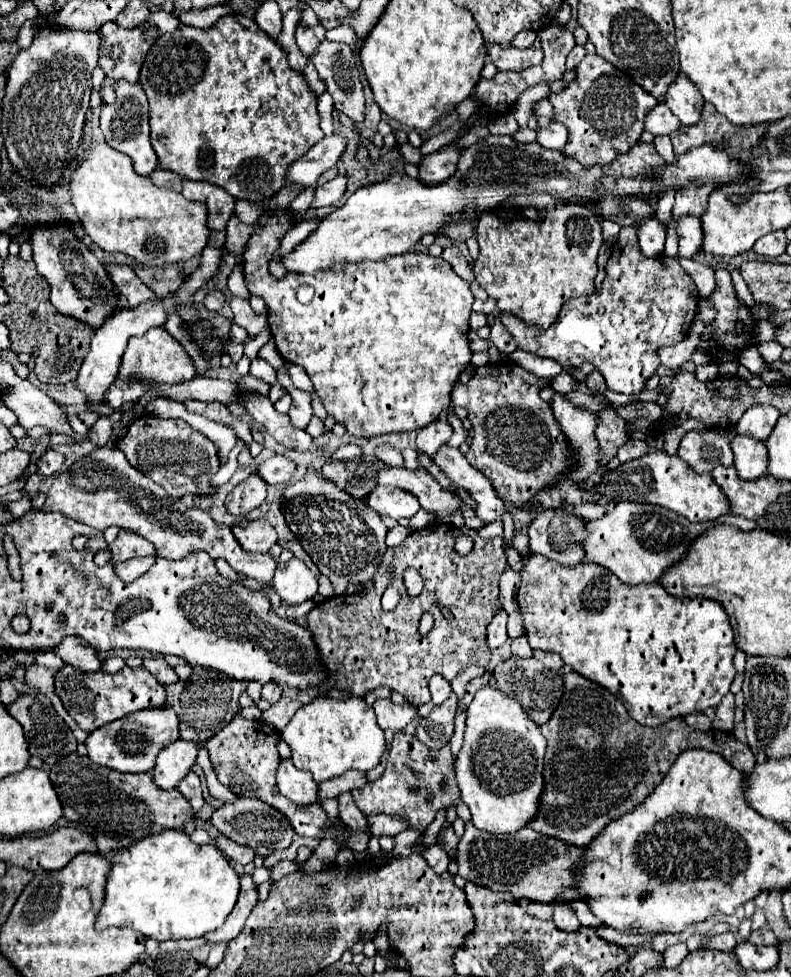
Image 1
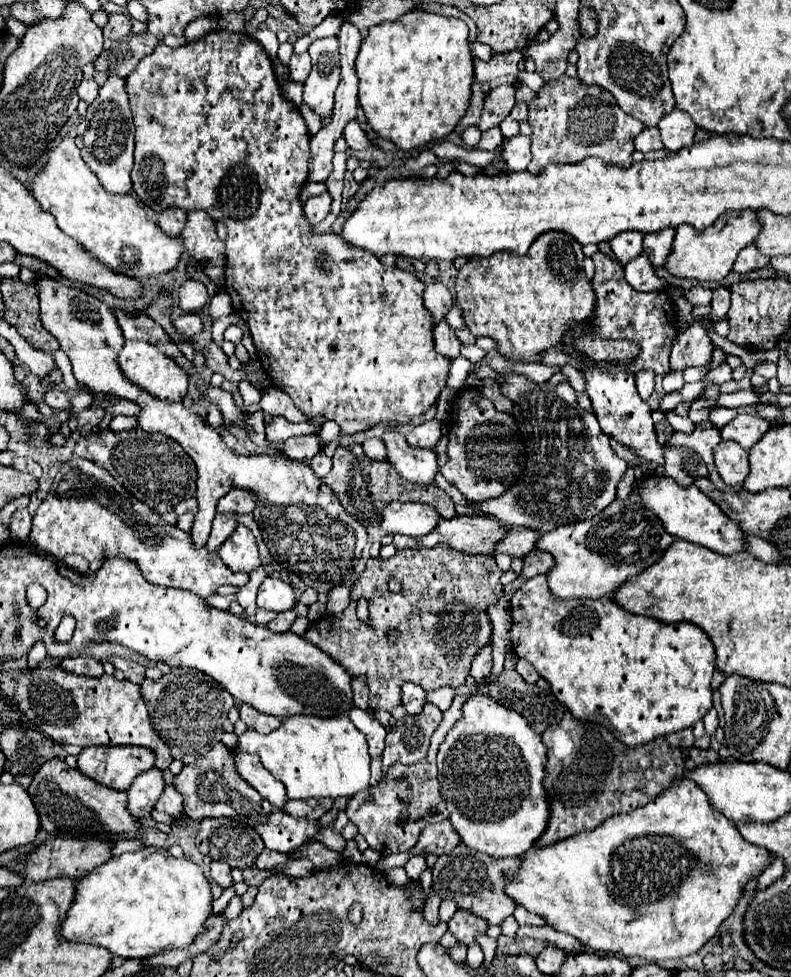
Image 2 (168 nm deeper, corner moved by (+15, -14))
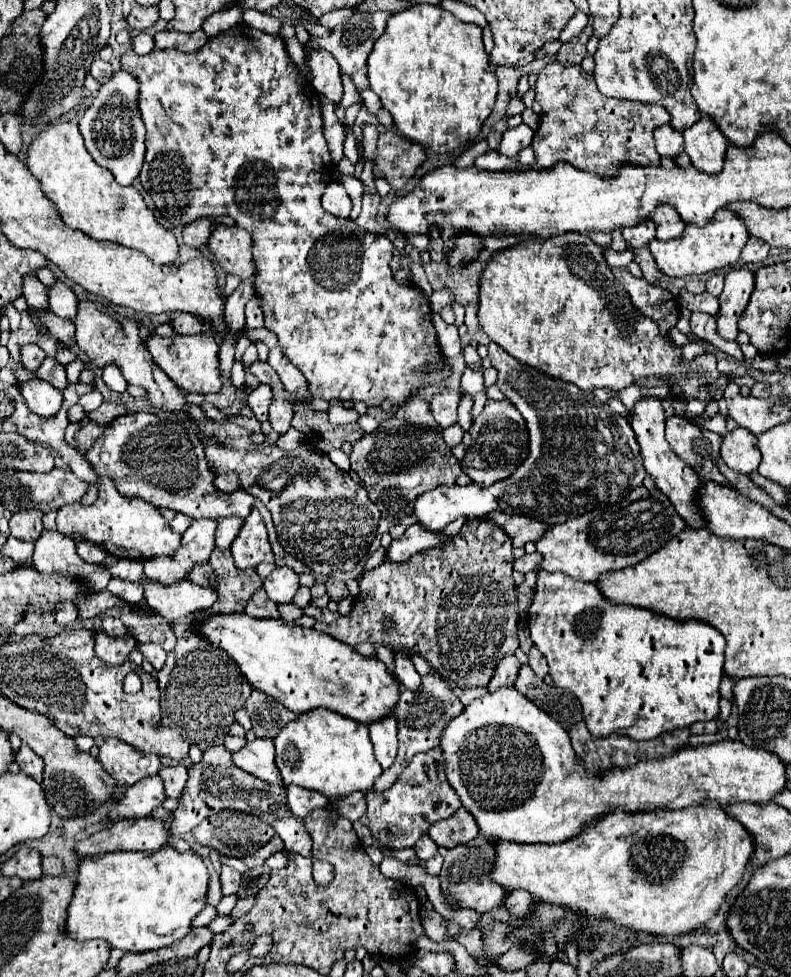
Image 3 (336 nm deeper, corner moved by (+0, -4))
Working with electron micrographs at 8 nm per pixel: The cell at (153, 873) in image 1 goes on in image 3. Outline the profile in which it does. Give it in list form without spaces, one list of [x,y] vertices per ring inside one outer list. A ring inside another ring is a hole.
[[[165,845],[155,853],[103,853],[83,857],[77,871],[65,931],[79,941],[103,939],[113,949],[133,953],[161,949],[187,935],[193,917],[205,907],[207,867],[193,851],[179,853]]]

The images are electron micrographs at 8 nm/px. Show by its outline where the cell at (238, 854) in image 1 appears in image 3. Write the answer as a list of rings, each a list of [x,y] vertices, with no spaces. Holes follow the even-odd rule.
[[[223,867],[223,871],[221,871],[221,893],[233,895],[239,887],[239,881],[241,881],[241,873],[237,873],[229,867]]]

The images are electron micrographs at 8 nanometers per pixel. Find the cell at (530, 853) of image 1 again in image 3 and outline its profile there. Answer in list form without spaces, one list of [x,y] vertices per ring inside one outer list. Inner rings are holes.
[[[477,837],[465,845],[449,849],[443,861],[443,869],[439,873],[441,895],[445,897],[445,901],[449,905],[453,903],[459,909],[473,909],[477,913],[487,913],[499,907],[501,901],[507,897],[507,891],[489,877],[493,869],[493,859],[495,859],[495,847],[485,837]]]

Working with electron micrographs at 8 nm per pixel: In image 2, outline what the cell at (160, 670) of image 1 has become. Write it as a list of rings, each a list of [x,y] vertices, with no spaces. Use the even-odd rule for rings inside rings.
[[[114,657],[110,659],[110,663],[114,663],[116,669],[120,669],[128,681],[132,683],[142,683],[144,681],[144,667],[138,663],[138,661],[132,661],[132,659],[122,659],[122,657]]]

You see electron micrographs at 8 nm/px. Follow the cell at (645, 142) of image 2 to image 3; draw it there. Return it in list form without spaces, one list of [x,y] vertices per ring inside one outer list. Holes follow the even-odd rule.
[[[663,125],[655,131],[655,145],[657,145],[657,153],[667,159],[675,159],[685,149],[683,135],[677,133],[671,125]]]

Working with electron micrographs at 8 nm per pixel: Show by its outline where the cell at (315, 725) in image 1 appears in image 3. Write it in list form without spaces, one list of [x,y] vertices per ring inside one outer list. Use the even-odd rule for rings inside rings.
[[[323,707],[305,711],[295,721],[287,723],[273,743],[275,765],[281,773],[283,785],[289,787],[293,783],[303,789],[319,791],[329,799],[355,791],[367,793],[383,771],[373,755],[369,727]]]

